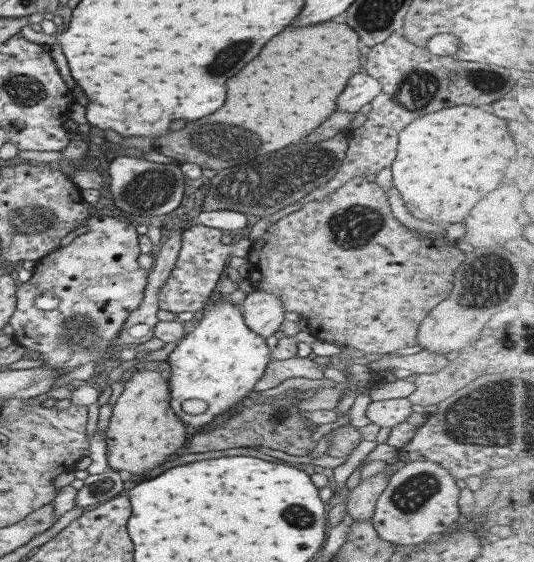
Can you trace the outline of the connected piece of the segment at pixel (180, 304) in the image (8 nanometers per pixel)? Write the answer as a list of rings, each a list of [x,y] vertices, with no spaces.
[[[194,224],[182,231],[180,249],[174,267],[160,288],[158,288],[158,310],[172,312],[176,315],[188,312],[198,315],[206,309],[208,297],[216,287],[216,281],[224,269],[224,265],[232,256],[247,257],[251,241],[246,239],[237,243],[224,244],[220,242],[222,233],[219,229]]]

